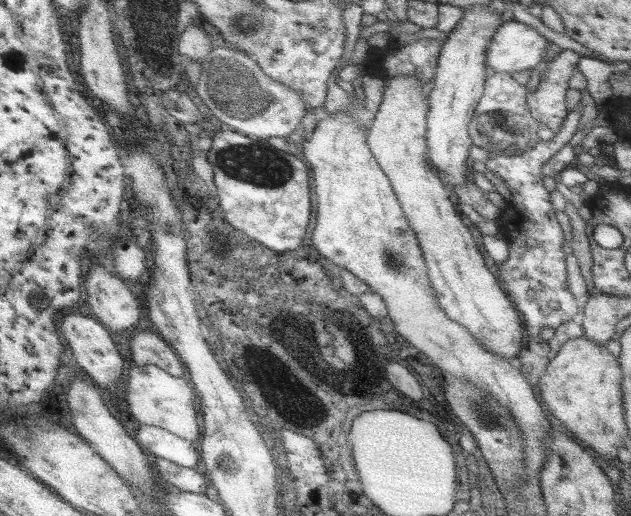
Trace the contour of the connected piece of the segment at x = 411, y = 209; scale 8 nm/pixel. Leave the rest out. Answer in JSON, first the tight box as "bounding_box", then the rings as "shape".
{"bounding_box":[366,75,524,360],"shape":[[[415,75],[389,79],[385,83],[382,101],[372,125],[366,130],[367,147],[387,175],[408,225],[419,241],[428,268],[428,279],[443,313],[466,328],[489,352],[505,360],[518,358],[523,349],[521,340],[523,340],[524,324],[521,315],[503,291],[497,276],[494,276],[485,264],[471,232],[459,217],[458,205],[453,204],[449,199],[450,190],[445,188],[438,171],[429,162],[426,144],[427,111],[427,95],[424,94],[423,83]]]}

